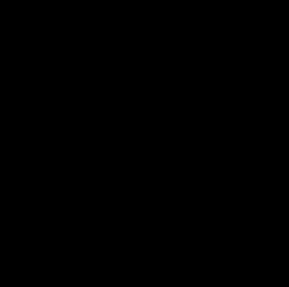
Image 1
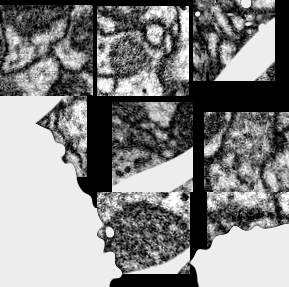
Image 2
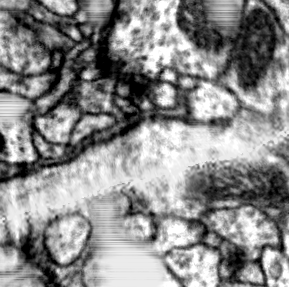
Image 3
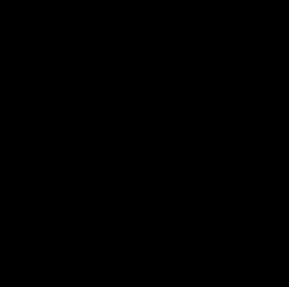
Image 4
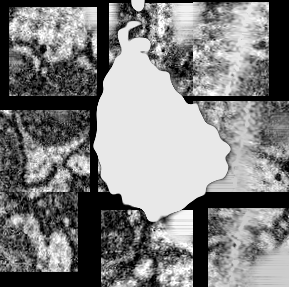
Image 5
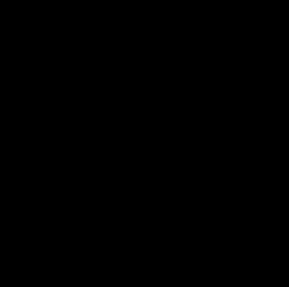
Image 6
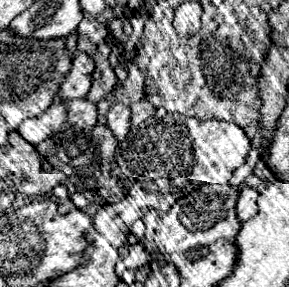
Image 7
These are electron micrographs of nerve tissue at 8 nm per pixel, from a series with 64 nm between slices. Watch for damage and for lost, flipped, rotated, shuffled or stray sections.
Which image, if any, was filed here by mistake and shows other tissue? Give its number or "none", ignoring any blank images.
3

